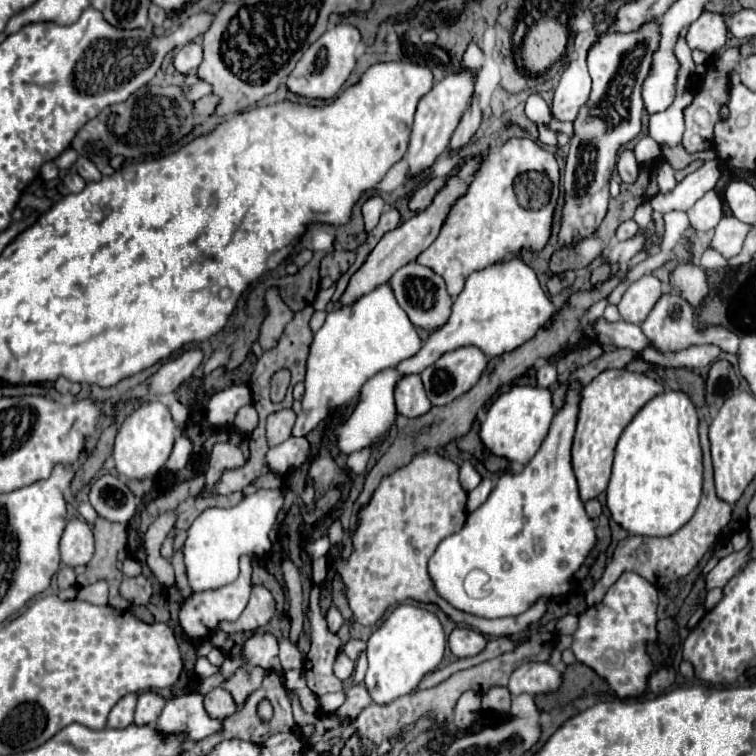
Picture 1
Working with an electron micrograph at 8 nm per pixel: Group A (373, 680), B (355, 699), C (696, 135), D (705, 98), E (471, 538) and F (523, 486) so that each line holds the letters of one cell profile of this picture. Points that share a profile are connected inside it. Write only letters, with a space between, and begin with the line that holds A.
A
B
C D
E F

